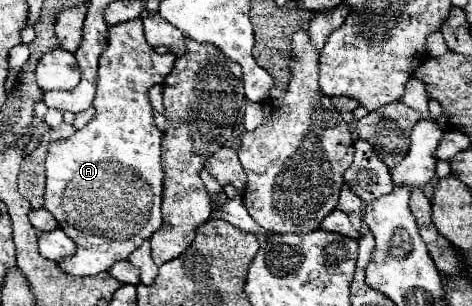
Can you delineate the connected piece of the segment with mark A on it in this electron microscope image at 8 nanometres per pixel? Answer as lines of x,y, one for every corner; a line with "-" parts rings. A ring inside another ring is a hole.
132,19
132,21
126,21
126,23
118,23
118,25
112,25
108,29
108,47
106,51
100,55
100,67
98,67
98,89
96,89
96,99
94,99
94,107
96,107
96,115
94,119
80,131
76,131
70,139
62,139
62,141
54,141
50,147
48,147
48,155
46,155
46,191
44,191
44,207
56,217
56,221
60,223
60,229
76,243
78,251
74,257
70,259
64,259
60,261
58,265
70,273
70,275
98,275
100,271
108,271
114,263
118,261
124,261
128,259
128,255
142,245
144,239
148,239
154,231
158,231
162,227
162,215
160,215
160,203
162,203
162,167
160,167
160,139
162,139
162,131
156,127
154,123
154,117
152,117
152,105
148,101
148,89
156,83
164,83
168,71
172,71
174,67
174,57
172,53
166,53
166,55
158,55
156,49
144,39
144,25
140,23
140,19

